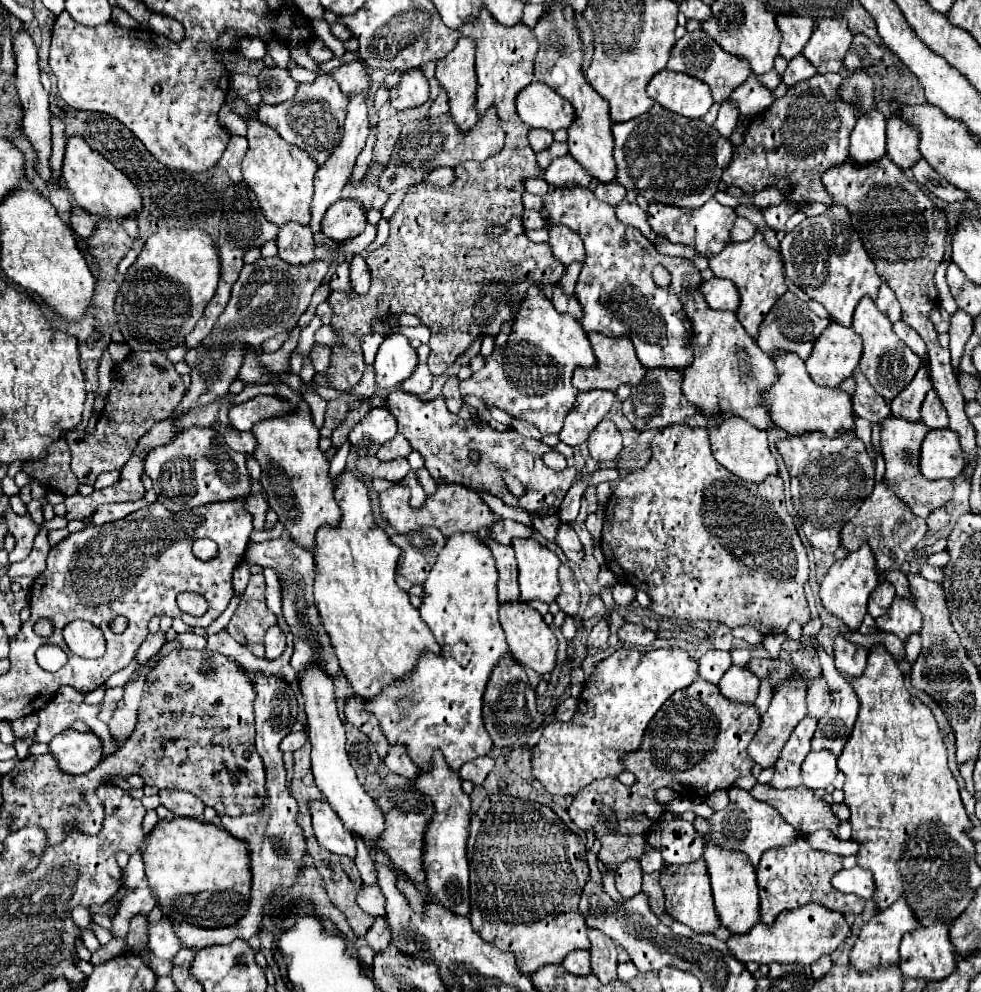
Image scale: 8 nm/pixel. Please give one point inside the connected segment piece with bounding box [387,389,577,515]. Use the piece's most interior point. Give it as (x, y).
(445, 440)

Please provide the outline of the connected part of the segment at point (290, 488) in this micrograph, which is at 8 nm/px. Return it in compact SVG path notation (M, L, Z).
M249 347L243 359L243 365L239 369L239 379L247 385L263 385L271 383L275 387L275 395L295 403L295 411L285 415L285 417L273 417L273 419L263 419L251 427L251 433L257 439L257 449L253 457L261 465L261 485L269 495L269 507L277 511L279 521L291 535L299 547L313 549L315 545L315 533L321 525L335 525L339 523L341 511L339 505L333 499L333 489L335 481L327 477L329 471L329 461L325 459L323 451L319 449L319 431L313 425L311 411L303 397L285 385L273 371L269 371L261 361L261 349Z

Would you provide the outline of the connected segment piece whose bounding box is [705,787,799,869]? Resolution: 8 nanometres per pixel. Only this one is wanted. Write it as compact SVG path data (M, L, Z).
M731 787L729 789L729 797L731 797L731 803L729 803L729 809L723 809L719 811L711 821L711 831L705 839L705 845L707 843L715 843L719 847L725 847L729 851L743 851L747 855L747 859L751 861L753 869L757 869L759 865L759 859L761 855L767 851L767 849L777 849L777 847L785 847L789 843L795 841L795 837L799 835L781 815L775 807L767 805L767 803L761 803L757 799L753 799L747 791L739 789L739 787Z

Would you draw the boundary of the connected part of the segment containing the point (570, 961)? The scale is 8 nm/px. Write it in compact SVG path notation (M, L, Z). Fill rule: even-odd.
M571 951L563 959L561 965L571 975L587 975L587 973L591 973L591 961L589 961L589 953L587 951Z

